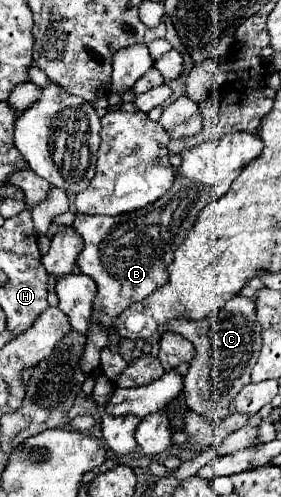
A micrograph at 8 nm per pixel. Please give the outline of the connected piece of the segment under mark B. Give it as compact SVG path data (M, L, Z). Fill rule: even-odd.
M248 132L232 134L218 142L204 142L182 154L174 186L156 202L118 216L76 214L72 226L84 242L78 266L80 272L90 276L98 286L98 294L94 298L94 318L106 326L110 348L116 348L118 342L118 336L112 330L112 322L118 314L122 314L128 306L142 302L158 286L166 284L166 266L172 260L172 252L184 242L186 232L194 226L200 210L222 198L244 166L260 152L260 138Z

